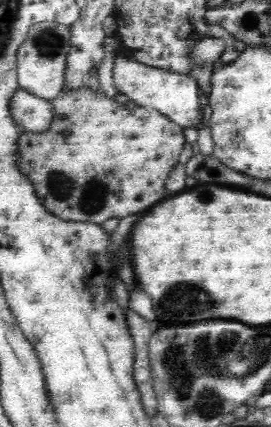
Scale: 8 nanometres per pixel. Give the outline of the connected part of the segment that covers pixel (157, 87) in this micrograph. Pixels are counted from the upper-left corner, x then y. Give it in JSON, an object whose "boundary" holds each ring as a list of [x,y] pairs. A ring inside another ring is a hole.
{"boundary":[[[118,57],[114,69],[114,86],[120,93],[132,98],[138,105],[154,107],[168,116],[170,120],[186,129],[202,131],[206,125],[210,127],[210,120],[204,121],[204,108],[200,103],[198,82],[186,72],[170,72],[160,68],[148,67],[136,60],[128,61]]]}

